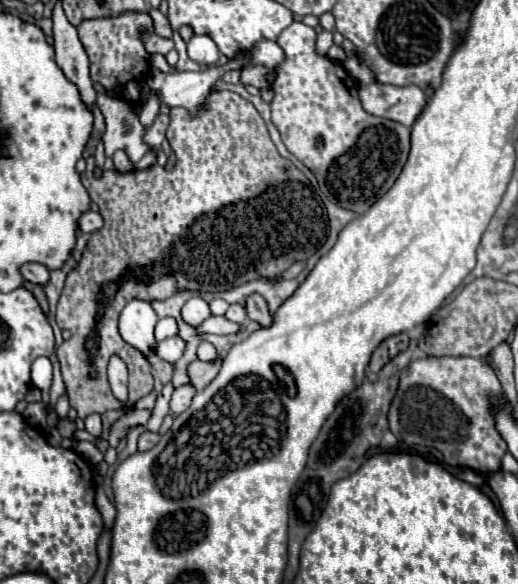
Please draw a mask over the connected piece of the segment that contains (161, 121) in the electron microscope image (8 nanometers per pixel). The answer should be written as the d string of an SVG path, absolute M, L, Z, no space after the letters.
M158 115L154 119L154 123L148 129L144 129L144 139L146 139L152 153L156 153L160 149L166 129L168 129L168 115Z

